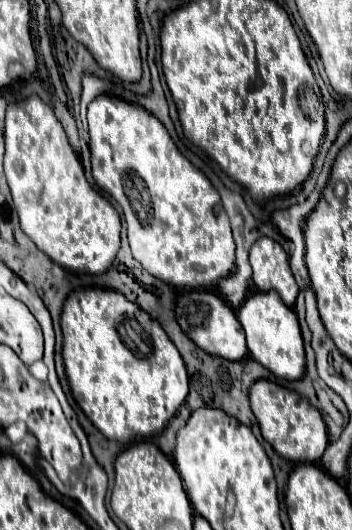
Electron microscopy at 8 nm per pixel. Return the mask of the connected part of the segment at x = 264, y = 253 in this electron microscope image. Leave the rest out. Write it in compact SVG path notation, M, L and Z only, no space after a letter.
M260 237L250 249L250 265L254 283L260 291L278 291L282 301L292 307L298 295L298 285L288 265L288 255L280 243L270 237Z

